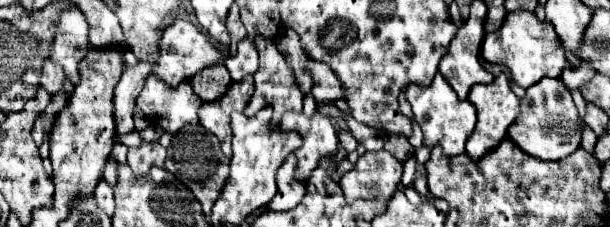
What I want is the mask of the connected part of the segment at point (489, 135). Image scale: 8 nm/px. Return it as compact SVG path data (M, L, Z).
M499 73L491 83L487 85L473 85L471 93L467 97L477 107L477 125L467 141L467 155L477 161L481 155L485 155L489 149L499 145L499 141L505 137L507 127L517 119L519 115L519 99L509 87L509 79L505 73Z

